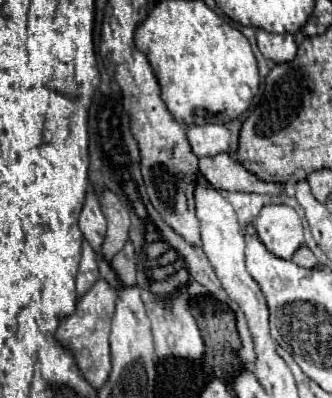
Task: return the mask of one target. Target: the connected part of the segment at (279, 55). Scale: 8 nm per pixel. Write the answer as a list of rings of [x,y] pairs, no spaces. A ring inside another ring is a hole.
[[[256,30],[256,38],[258,50],[272,62],[290,62],[296,56],[296,42],[292,34],[272,34],[266,30]]]

